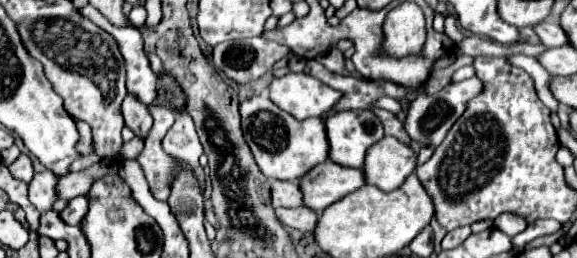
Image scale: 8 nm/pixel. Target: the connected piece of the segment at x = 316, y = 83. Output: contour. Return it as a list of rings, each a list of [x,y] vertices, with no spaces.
[[[288,72],[282,78],[274,78],[270,84],[270,100],[296,120],[326,116],[340,98],[342,94],[338,90],[324,86],[318,78],[304,72]]]

